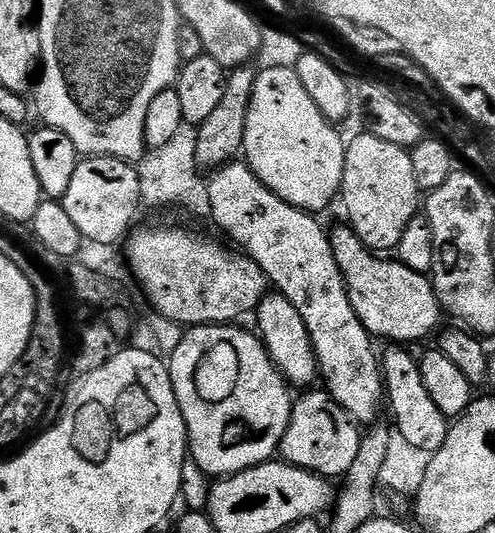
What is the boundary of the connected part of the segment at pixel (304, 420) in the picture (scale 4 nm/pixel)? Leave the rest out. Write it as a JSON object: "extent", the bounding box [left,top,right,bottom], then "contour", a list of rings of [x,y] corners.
{"extent":[281,393,360,480],"contour":[[[326,393],[307,394],[304,398],[294,399],[289,428],[285,428],[283,437],[281,458],[291,466],[299,466],[321,478],[339,480],[349,472],[349,468],[353,468],[353,460],[357,460],[360,437],[360,423],[350,418],[345,408],[331,401]]]}

